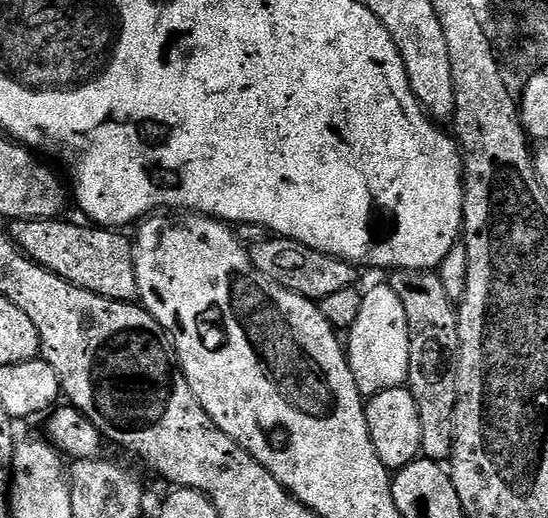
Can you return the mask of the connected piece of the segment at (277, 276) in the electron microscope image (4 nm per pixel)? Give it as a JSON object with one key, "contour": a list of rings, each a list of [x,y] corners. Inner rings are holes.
{"contour":[[[266,238],[259,244],[250,244],[248,251],[256,270],[264,274],[276,286],[284,286],[304,298],[320,302],[328,298],[328,294],[337,294],[340,290],[348,290],[359,282],[359,269],[349,264],[347,260],[336,258],[332,254],[320,254],[320,250],[312,250],[295,240],[281,238]]]}

